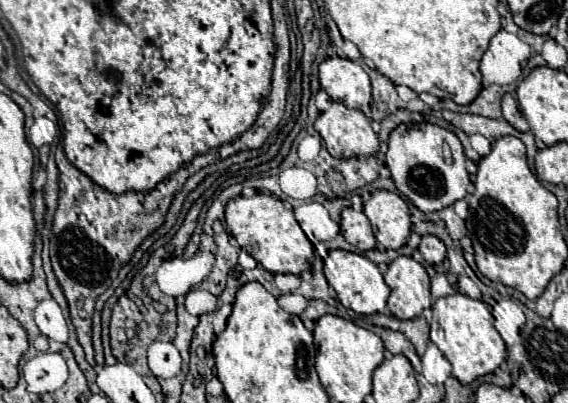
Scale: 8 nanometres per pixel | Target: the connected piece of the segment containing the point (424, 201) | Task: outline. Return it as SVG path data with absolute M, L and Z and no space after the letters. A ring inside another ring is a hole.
M401 123L401 125L397 125L389 135L389 149L387 149L387 155L385 155L385 165L389 167L391 179L393 179L395 187L401 191L401 195L405 195L423 213L441 211L441 209L453 205L457 199L463 199L465 193L467 193L469 173L465 169L463 145L453 131L443 129L439 125L433 125L433 123L419 123L419 125ZM445 147L449 147L449 151L451 151L451 157L453 157L451 163L445 161Z

